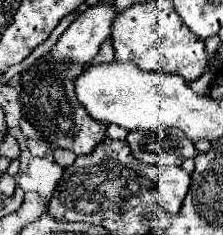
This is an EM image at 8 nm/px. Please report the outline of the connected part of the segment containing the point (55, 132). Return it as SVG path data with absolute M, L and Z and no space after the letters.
M107 39L99 53L93 57L93 61L85 63L85 65L71 65L65 61L43 61L39 65L33 65L31 69L25 69L21 73L21 105L23 105L23 117L41 133L43 139L47 139L49 143L61 147L61 149L69 149L75 155L87 155L91 153L103 139L105 139L105 131L107 125L89 117L87 111L83 109L83 105L79 105L77 97L75 97L75 79L79 77L79 73L89 67L89 65L97 65L97 63L111 63L113 61L113 47L111 41Z

